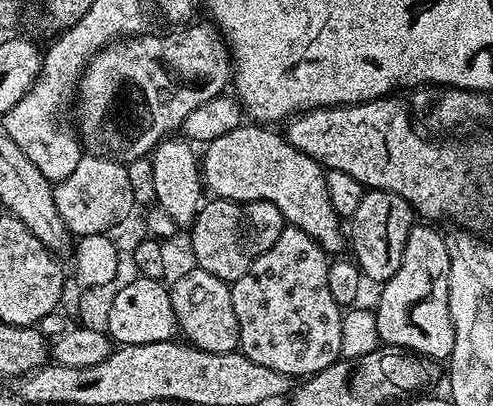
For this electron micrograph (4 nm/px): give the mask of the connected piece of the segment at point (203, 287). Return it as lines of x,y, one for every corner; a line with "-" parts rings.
191,268
182,274
169,287
172,300
172,312
176,312
176,320
181,337
187,343
204,352
235,352
238,345
238,325
236,324
236,308
232,308
231,283
225,278
217,278
212,272
204,272

